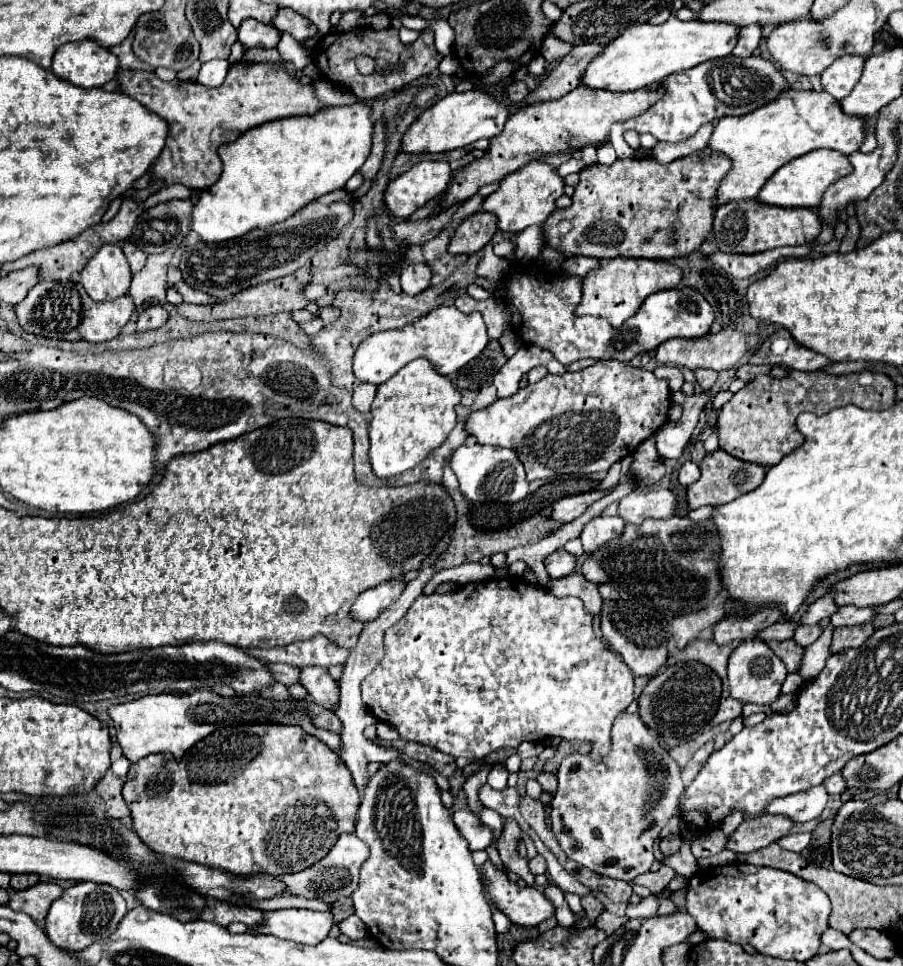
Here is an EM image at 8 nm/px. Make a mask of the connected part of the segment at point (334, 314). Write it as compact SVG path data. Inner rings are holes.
M323 307L317 315L323 320L324 326L328 326L339 318L340 310L333 307Z

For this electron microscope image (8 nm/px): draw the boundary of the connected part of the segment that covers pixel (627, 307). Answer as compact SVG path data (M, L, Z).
M611 258L601 260L601 266L591 270L583 278L583 298L577 306L577 316L601 316L607 318L611 326L619 328L627 318L631 318L643 300L659 290L673 290L679 286L683 272L679 266L665 260L643 260L643 258Z

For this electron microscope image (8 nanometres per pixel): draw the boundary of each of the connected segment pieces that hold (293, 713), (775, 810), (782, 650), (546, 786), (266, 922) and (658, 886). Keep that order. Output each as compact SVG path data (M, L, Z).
M195 690L191 694L157 694L157 696L143 696L139 700L111 706L109 716L117 728L117 742L123 748L123 756L131 762L137 762L149 754L169 752L179 762L183 754L195 746L205 736L213 734L225 726L237 724L283 724L283 726L301 726L307 734L325 742L333 752L337 750L339 734L331 730L317 728L305 710L303 700L275 700L263 698L257 694L235 694L231 698L219 696L213 690Z
M815 786L813 790L803 790L801 794L791 794L789 798L775 798L765 812L773 816L781 814L795 824L803 824L821 816L821 812L825 810L827 798L829 794L825 792L825 788Z
M785 640L785 642L769 642L769 646L773 648L775 654L779 654L779 658L785 662L789 672L797 672L801 666L801 656L803 656L803 648L797 646L793 640Z
M541 770L539 774L537 774L537 782L543 786L543 790L547 790L549 794L553 794L555 790L557 790L557 776L553 774L553 772L545 772L545 770Z
M269 910L263 912L261 924L253 930L261 934L273 934L283 940L293 940L307 946L317 946L327 938L333 926L331 912L311 912L311 910Z
M661 866L659 872L647 872L647 874L643 874L643 876L637 876L637 878L631 882L631 886L641 884L641 886L649 888L653 894L657 894L657 892L663 892L673 878L675 878L675 870L669 868L669 866Z

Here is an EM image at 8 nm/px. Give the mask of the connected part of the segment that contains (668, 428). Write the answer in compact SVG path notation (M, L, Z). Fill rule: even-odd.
M681 392L677 394L677 402L685 402L683 416L677 422L667 422L655 434L657 454L661 458L679 458L691 440L693 428L697 426L699 406L693 406L689 400L685 400L685 394L681 394Z

